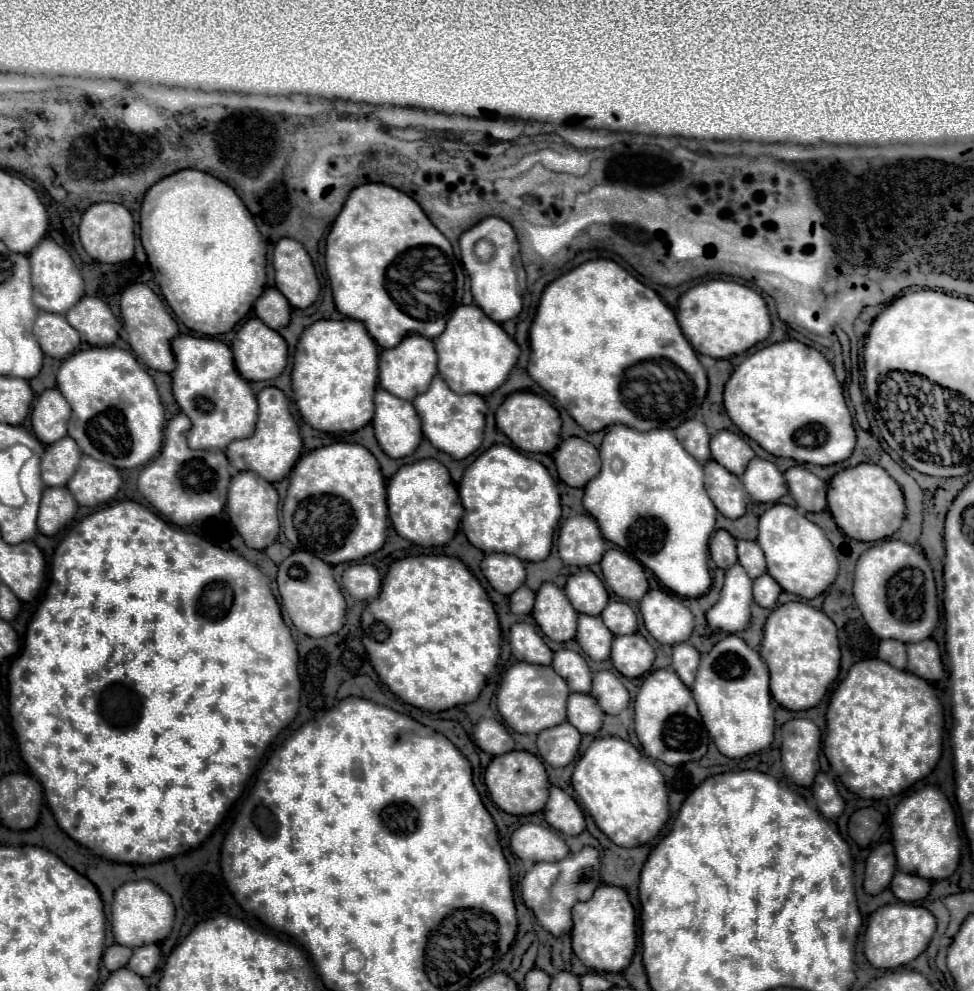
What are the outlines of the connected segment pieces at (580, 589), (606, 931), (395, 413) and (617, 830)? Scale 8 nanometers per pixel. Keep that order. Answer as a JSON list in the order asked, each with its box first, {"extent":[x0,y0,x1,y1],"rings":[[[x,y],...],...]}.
[{"extent":[564,570,608,616],"rings":[[[582,570],[574,576],[570,576],[564,586],[564,592],[566,592],[568,600],[572,602],[574,610],[580,614],[598,616],[604,610],[604,606],[608,604],[608,592],[606,592],[602,580],[590,570]]]},{"extent":[572,884,636,972],"rings":[[[602,884],[590,900],[578,902],[572,908],[572,916],[572,948],[584,966],[596,972],[622,972],[628,968],[636,948],[636,916],[628,894],[622,888]]]},{"extent":[372,388,422,458],"rings":[[[378,388],[374,404],[376,404],[376,414],[372,426],[382,450],[390,458],[410,456],[422,440],[420,418],[412,402],[396,398],[388,390]]]},{"extent":[572,738,670,846],"rings":[[[598,738],[578,760],[572,786],[598,828],[618,846],[642,846],[664,828],[670,816],[666,782],[654,762],[622,738]]]}]

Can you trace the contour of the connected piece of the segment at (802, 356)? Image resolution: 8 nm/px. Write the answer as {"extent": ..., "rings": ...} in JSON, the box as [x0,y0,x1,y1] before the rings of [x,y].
{"extent":[724,340,856,466],"rings":[[[782,340],[750,354],[726,382],[724,408],[746,436],[774,456],[830,466],[848,460],[856,446],[852,414],[830,362],[798,340]]]}

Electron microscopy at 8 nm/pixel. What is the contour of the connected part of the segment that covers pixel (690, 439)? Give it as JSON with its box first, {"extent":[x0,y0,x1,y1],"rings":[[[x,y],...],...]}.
{"extent":[676,420,710,462],"rings":[[[688,420],[676,428],[676,436],[680,444],[686,448],[686,452],[694,456],[698,462],[710,460],[710,434],[704,422]]]}

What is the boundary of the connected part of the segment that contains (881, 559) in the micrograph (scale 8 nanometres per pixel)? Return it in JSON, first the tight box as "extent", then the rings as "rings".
{"extent":[854,540,938,642],"rings":[[[882,540],[866,550],[854,572],[854,598],[868,628],[878,638],[920,642],[932,636],[938,624],[938,596],[932,566],[924,552],[902,540]]]}

